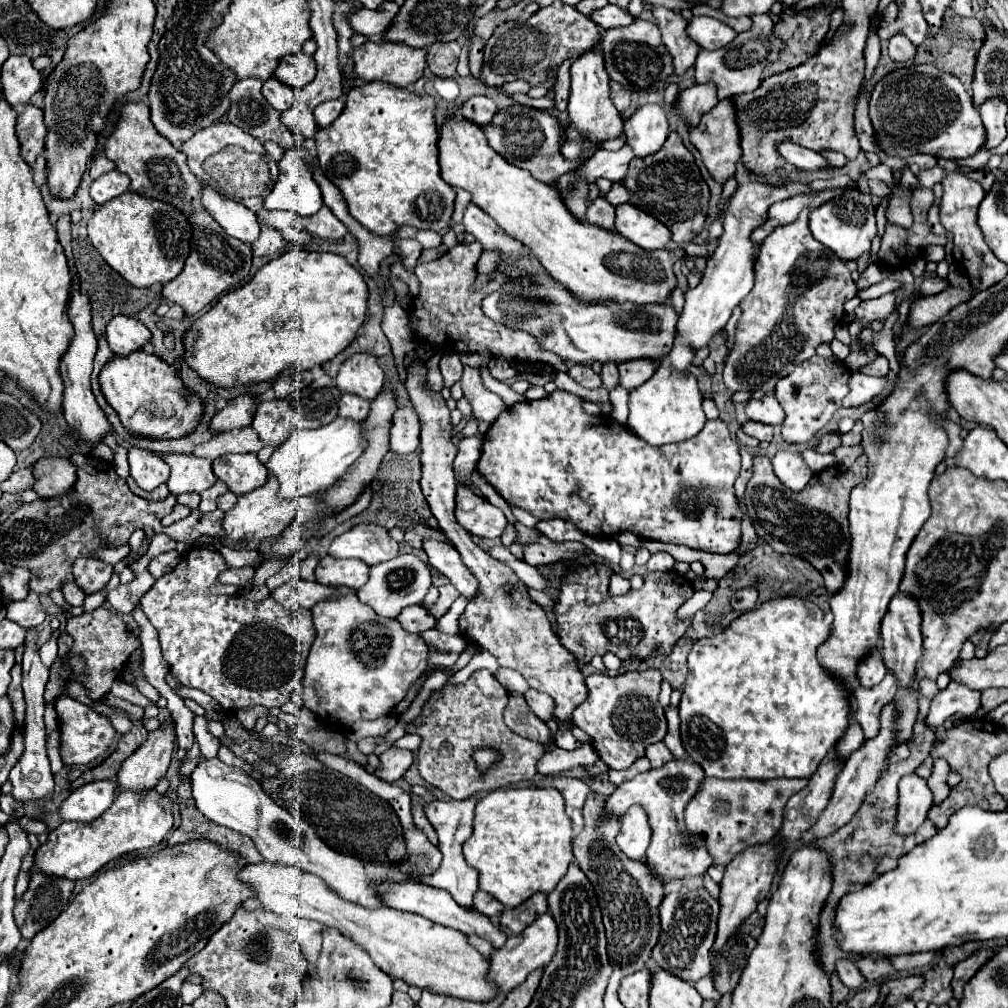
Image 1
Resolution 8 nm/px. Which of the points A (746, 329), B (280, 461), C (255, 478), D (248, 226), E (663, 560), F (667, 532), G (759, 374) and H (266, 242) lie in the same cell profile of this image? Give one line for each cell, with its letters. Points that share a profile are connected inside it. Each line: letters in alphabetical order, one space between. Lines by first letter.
A G
B
C
D
E
F
H

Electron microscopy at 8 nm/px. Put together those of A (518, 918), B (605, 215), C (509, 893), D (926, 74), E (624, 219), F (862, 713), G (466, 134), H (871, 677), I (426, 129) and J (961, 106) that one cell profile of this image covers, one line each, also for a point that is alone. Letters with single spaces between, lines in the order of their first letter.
A
B
C
D J
E
F
G
H
I

